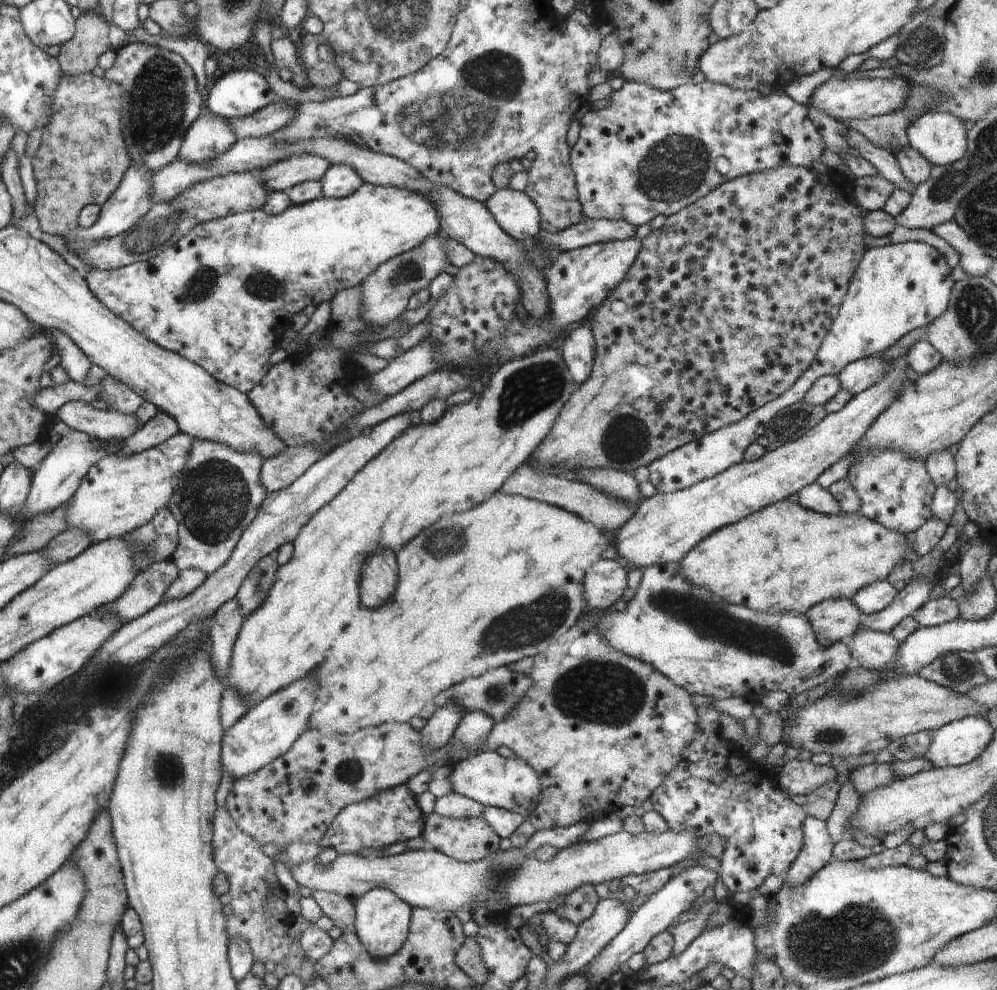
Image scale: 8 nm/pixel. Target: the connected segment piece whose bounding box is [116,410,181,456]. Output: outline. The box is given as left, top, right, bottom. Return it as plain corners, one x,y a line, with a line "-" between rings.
159,410
154,418
140,426
132,436
123,441
116,455
133,455
147,451
180,432
181,429
176,419

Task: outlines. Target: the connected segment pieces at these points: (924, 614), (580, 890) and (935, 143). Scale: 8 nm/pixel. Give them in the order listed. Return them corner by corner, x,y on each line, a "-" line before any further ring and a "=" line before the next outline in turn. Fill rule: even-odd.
949,596
926,601
914,614
920,627
935,627
959,616
958,601
=
585,884
579,886
572,894
564,898
564,904
552,907
554,912
560,917
579,925
589,919
601,899
594,890
595,886
=
930,110
906,129
908,146
917,150
932,166
951,166
967,151
967,132
952,113

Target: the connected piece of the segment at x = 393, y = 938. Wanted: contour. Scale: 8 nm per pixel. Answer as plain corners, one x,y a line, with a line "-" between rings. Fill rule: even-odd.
382,887
370,889
364,896
358,897
354,905
357,935
369,953
374,958
388,958
398,953
408,940
413,907
393,891

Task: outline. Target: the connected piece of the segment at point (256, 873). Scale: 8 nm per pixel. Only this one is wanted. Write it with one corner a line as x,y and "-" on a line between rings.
217,807
213,818
213,854
217,869
227,876
229,882
232,912
227,917
230,936
244,937
256,962
265,964
272,960
276,965
284,963
289,973
298,974
305,954
299,942
295,943
287,935
296,915
286,910
286,894
276,880
272,860
268,860
260,848
261,843
252,842
253,836
246,834
241,827
236,828
236,823
226,808

